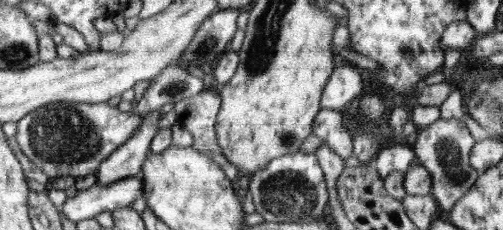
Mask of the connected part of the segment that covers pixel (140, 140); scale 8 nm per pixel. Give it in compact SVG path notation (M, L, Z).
M155 110L143 117L142 125L136 129L134 136L110 153L108 159L98 167L96 184L112 184L122 178L140 174L145 158L150 153L150 142L158 132L158 120L162 115L159 110Z

